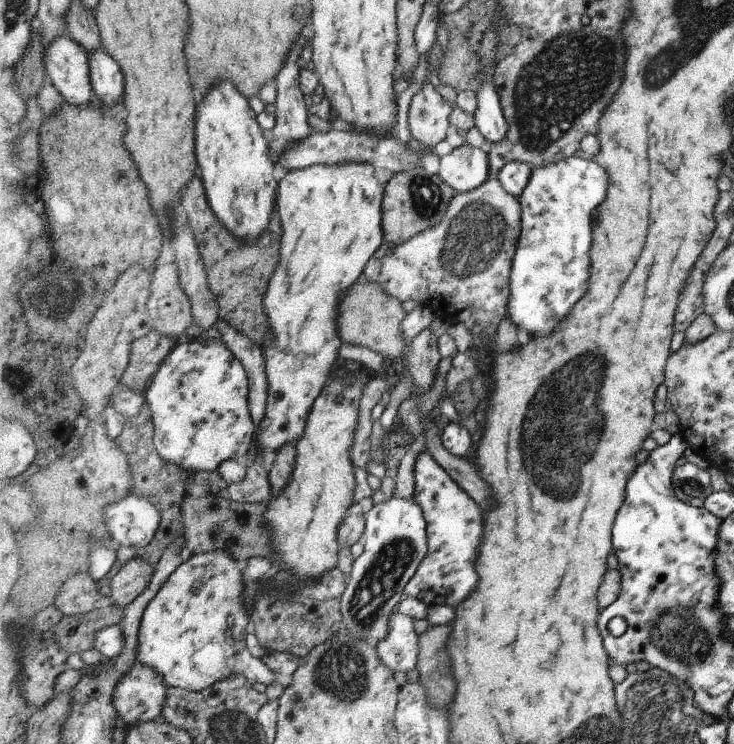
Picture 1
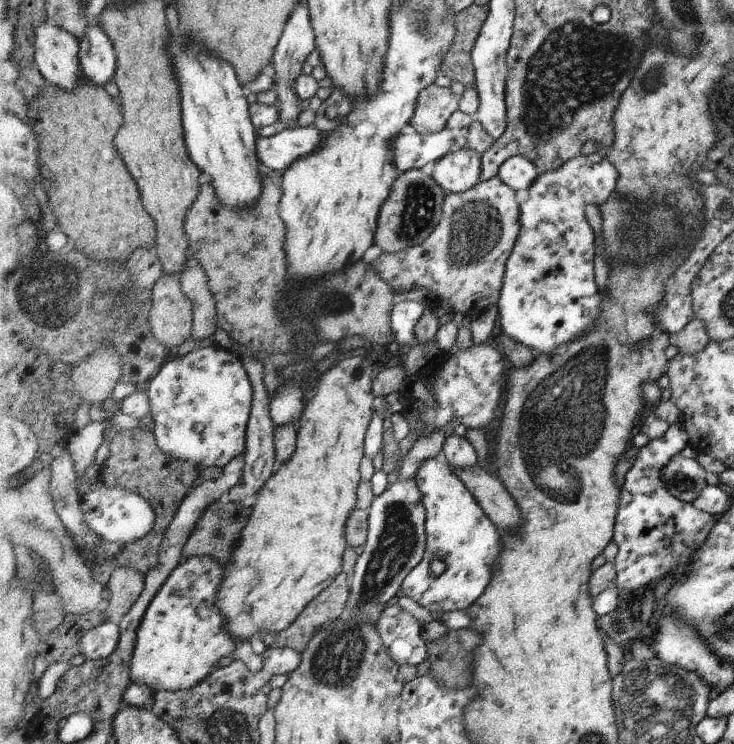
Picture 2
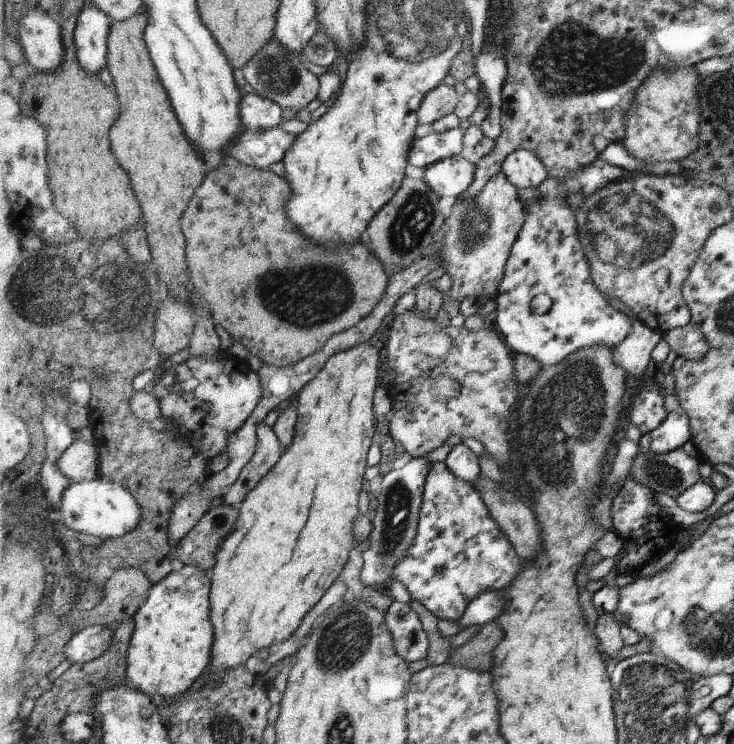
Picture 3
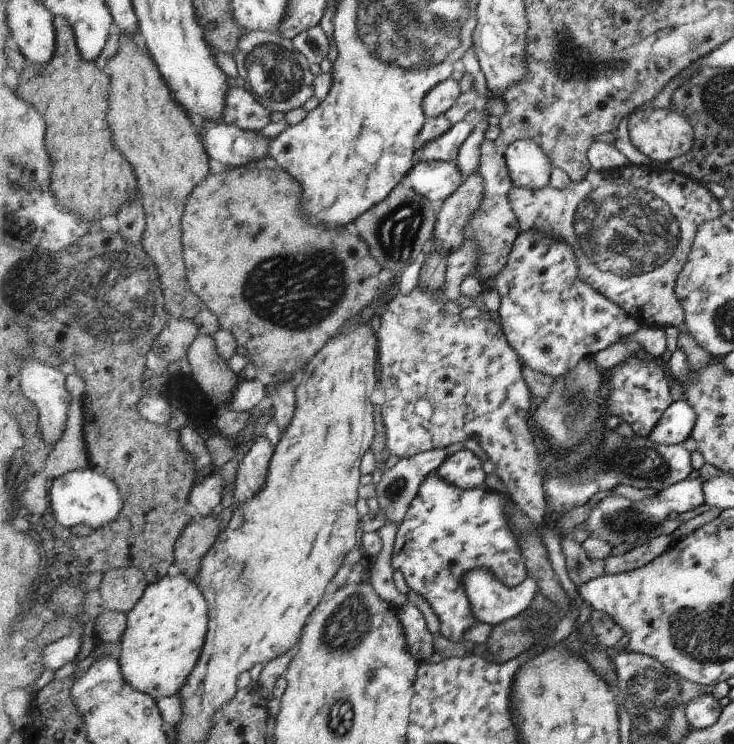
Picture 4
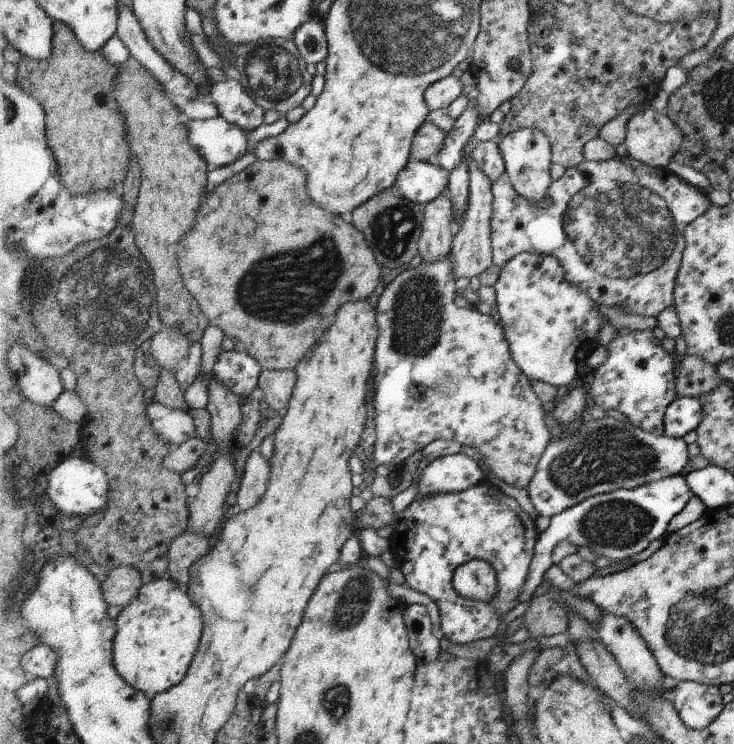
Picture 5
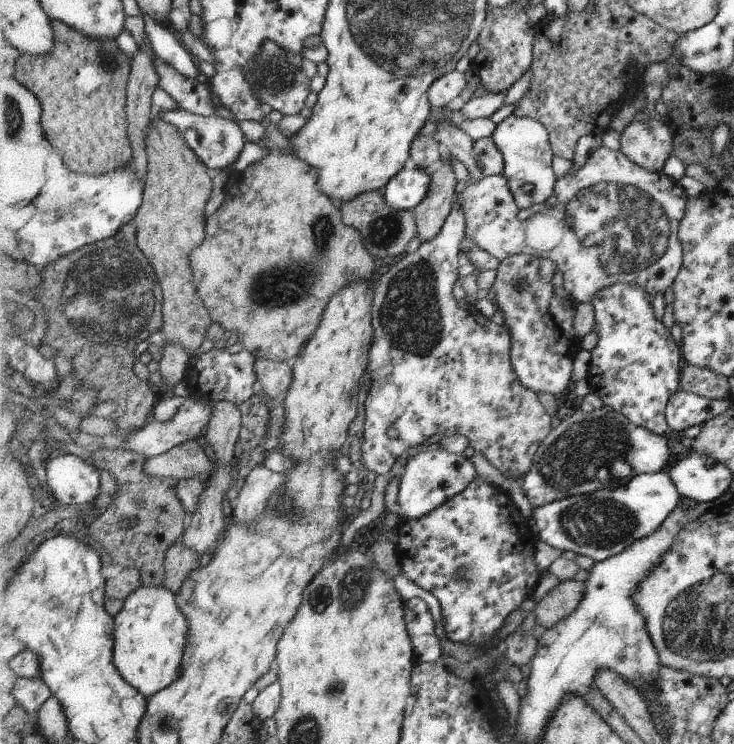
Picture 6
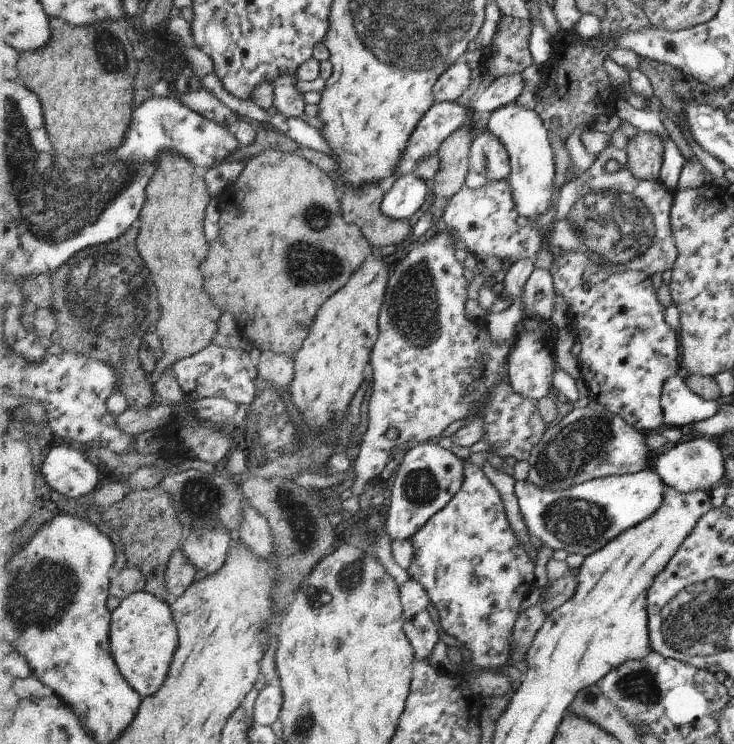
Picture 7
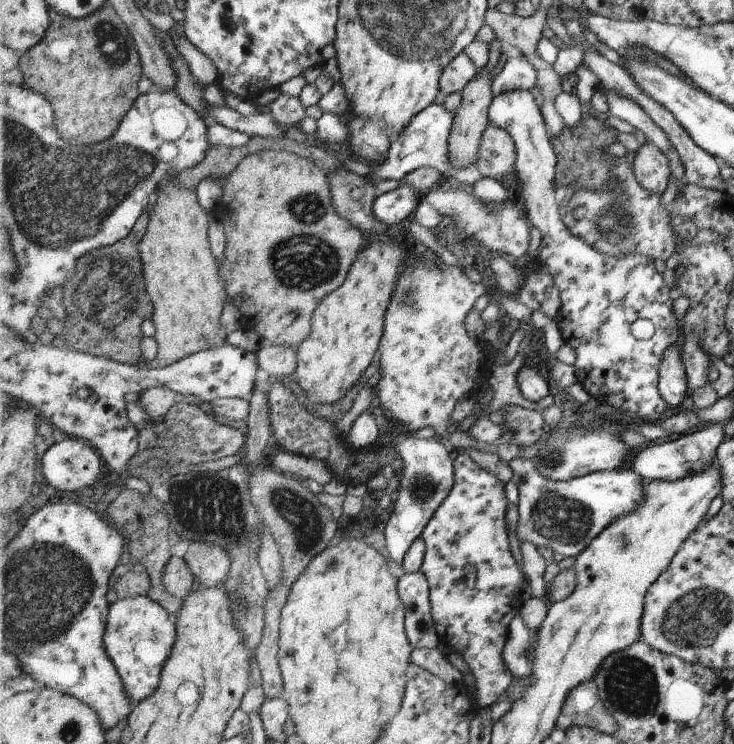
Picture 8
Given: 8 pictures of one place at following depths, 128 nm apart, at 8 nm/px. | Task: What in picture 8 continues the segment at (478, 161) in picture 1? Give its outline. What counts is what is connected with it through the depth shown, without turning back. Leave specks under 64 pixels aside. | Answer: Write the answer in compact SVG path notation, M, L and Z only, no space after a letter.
M400 183L398 188L383 193L374 201L374 216L386 226L403 222L416 210L422 195L416 188Z

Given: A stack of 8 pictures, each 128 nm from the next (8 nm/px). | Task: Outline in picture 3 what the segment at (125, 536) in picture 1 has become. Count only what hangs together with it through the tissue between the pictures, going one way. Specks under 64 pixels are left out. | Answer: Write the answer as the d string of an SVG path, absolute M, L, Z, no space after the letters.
M98 480L74 482L64 492L62 510L59 511L61 524L75 531L99 536L104 540L124 538L133 531L142 520L142 508L136 496L122 484Z

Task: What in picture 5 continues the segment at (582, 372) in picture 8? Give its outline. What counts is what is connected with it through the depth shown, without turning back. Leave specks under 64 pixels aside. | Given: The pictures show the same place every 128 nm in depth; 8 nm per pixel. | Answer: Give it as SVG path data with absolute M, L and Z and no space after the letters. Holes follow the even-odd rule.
M532 126L518 128L515 132L506 134L497 140L497 146L501 150L505 160L505 173L509 175L509 182L528 203L535 205L540 203L547 191L550 190L552 178L550 178L550 166L552 166L553 154L550 154L549 138L544 132ZM622 328L615 340L605 346L607 357L594 369L594 378L590 384L592 405L596 404L606 410L614 409L621 412L634 426L642 428L651 434L665 434L665 414L676 398L677 388L674 388L674 356L668 354L658 341L652 330L636 331Z

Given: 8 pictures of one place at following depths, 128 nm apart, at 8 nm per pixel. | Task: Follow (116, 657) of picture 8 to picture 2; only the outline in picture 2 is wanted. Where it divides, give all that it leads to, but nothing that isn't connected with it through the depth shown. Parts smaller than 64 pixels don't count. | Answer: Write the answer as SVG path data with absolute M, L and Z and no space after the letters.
M192 557L188 558L185 564L179 566L179 568L170 576L170 579L166 582L166 585L160 590L156 599L152 602L150 609L147 611L146 617L138 630L138 641L137 648L135 651L135 656L133 659L131 674L133 677L133 683L142 684L148 686L154 692L160 691L188 691L194 689L198 684L201 684L203 681L206 681L213 673L218 670L216 666L218 666L218 662L224 658L224 656L228 656L232 654L236 649L240 647L240 640L234 639L229 631L225 628L225 616L221 612L221 609L217 606L217 595L219 594L219 590L221 589L221 585L223 584L223 579L225 578L225 570L226 568L221 566L221 563L214 559L213 557Z

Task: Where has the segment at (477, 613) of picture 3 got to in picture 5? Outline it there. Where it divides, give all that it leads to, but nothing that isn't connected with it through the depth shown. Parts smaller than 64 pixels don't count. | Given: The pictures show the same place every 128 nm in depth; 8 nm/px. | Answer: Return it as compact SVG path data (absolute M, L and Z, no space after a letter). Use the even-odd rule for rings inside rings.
M673 475L642 484L636 489L625 488L587 497L580 503L556 513L554 517L550 517L548 528L537 538L535 554L519 602L539 594L544 582L543 577L553 566L553 551L561 542L569 542L576 547L585 546L594 552L594 555L604 556L610 561L622 561L642 552L658 538L665 536L672 518L686 506L693 495L684 475ZM482 559L458 566L453 573L453 588L459 596L474 601L490 601L496 595L495 571Z

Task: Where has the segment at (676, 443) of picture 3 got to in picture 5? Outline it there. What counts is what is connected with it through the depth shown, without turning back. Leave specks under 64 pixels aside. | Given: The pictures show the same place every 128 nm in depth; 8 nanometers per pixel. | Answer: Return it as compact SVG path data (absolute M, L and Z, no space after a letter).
M680 397L674 401L665 414L665 434L670 437L684 437L697 430L703 422L703 404L698 397Z

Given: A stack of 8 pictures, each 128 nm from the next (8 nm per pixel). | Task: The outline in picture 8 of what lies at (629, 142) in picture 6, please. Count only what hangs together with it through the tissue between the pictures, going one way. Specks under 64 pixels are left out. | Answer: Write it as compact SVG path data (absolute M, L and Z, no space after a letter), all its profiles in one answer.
M648 141L640 145L632 166L640 186L654 194L664 194L672 172L671 168L668 168L666 154L656 144Z

